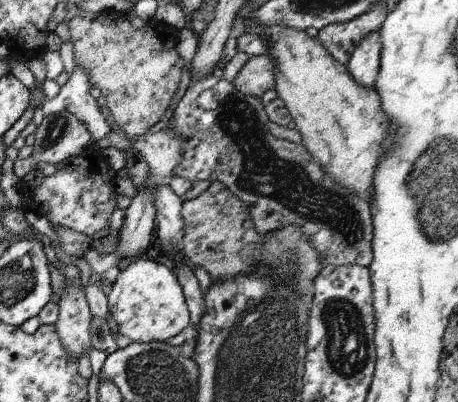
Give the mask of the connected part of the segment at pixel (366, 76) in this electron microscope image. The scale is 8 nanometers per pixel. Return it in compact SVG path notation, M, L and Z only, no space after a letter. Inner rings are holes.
M380 32L367 36L356 48L350 62L346 64L351 75L360 85L372 87L379 76L382 64L382 50Z

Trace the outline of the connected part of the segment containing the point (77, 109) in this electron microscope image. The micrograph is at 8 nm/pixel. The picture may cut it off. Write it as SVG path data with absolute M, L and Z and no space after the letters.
M75 66L58 95L42 104L44 115L68 111L73 114L92 135L93 141L102 140L112 131L110 121L102 115L96 99L90 95L91 84L87 72Z

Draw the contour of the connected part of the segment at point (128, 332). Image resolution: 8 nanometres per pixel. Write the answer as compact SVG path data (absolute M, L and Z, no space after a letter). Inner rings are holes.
M150 254L136 258L119 272L107 301L120 334L130 338L132 343L166 343L191 323L190 309L178 276L172 268L155 262Z

